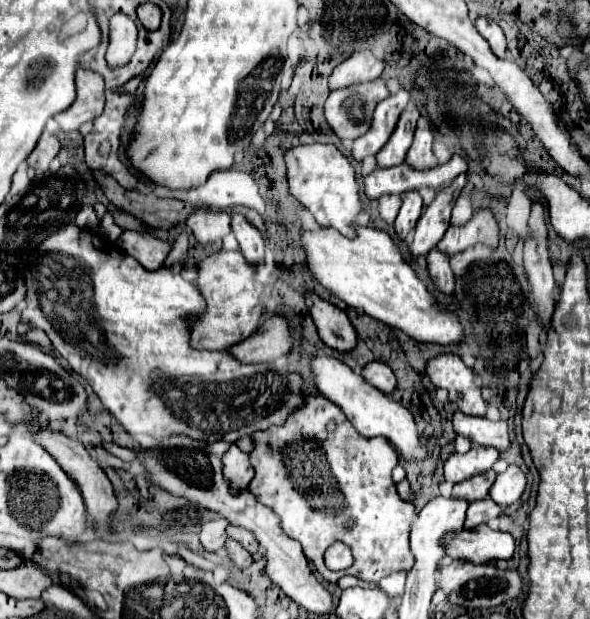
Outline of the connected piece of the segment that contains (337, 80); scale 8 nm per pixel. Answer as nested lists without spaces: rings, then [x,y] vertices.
[[[370,50],[354,52],[342,64],[338,64],[330,76],[330,90],[344,88],[358,82],[376,80],[384,72],[384,60],[374,56]]]

